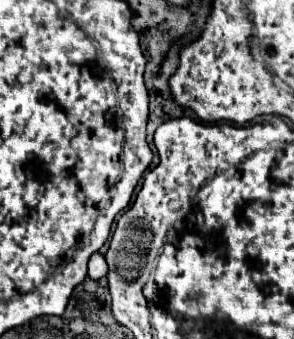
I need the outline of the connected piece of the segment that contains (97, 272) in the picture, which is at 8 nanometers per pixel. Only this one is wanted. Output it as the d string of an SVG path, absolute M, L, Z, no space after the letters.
M96 252L96 254L90 258L90 262L88 262L88 278L92 278L92 280L100 280L100 278L106 276L106 274L108 274L106 260L104 260L102 254Z

